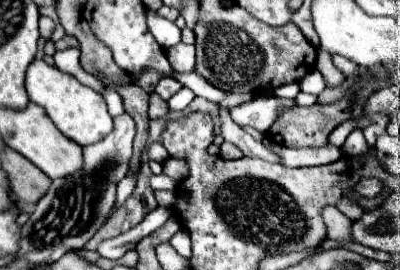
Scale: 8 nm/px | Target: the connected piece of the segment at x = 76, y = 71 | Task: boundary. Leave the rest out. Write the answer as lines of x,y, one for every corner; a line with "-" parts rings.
66,49
66,51
56,51
54,53
54,61
56,61
56,67
64,73
70,73
74,77
78,77
84,85
96,89
98,93
102,91
102,83
98,79
94,79
90,73
86,73
80,65
80,49

